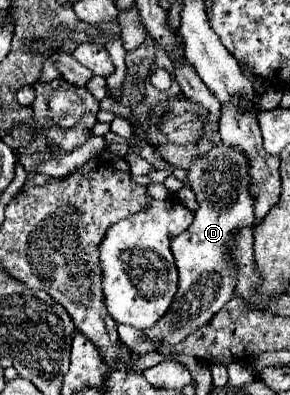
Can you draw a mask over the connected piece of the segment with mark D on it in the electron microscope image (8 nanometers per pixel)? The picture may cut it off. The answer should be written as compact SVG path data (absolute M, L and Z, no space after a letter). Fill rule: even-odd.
M218 144L212 146L210 152L194 156L188 168L188 188L196 194L198 210L194 212L194 222L190 228L172 240L172 254L176 258L180 284L174 296L174 302L166 316L158 322L158 326L142 332L138 328L118 324L120 342L124 342L134 354L154 352L154 342L166 340L168 344L176 344L190 330L206 324L230 298L236 294L238 284L238 264L230 260L230 250L236 244L236 236L242 228L250 228L254 224L254 194L250 192L250 164L242 164L242 150ZM146 334L146 340L140 336Z

